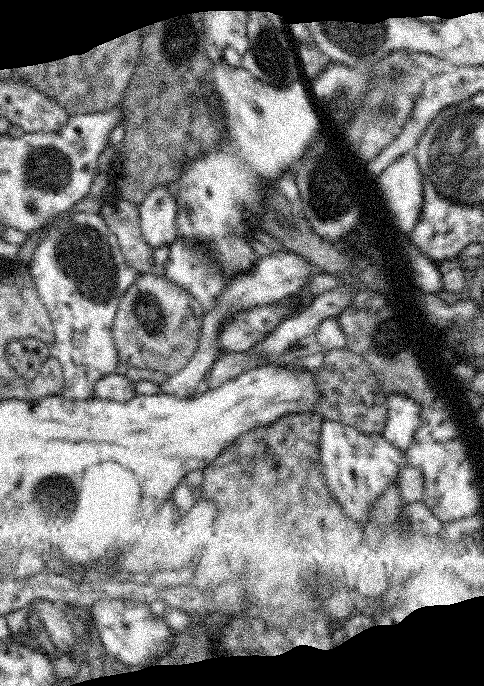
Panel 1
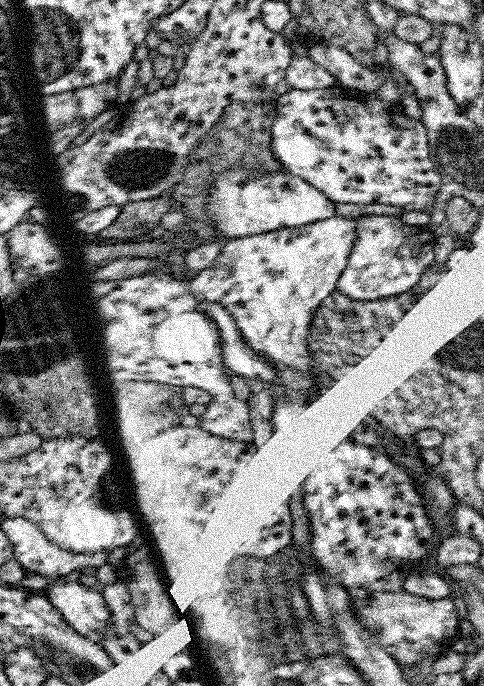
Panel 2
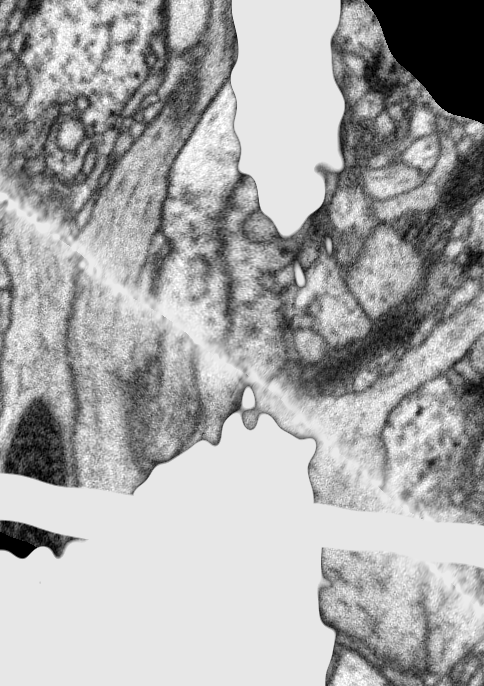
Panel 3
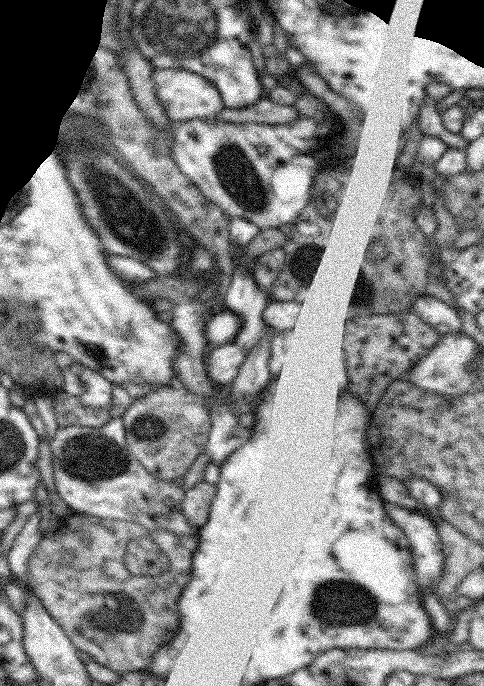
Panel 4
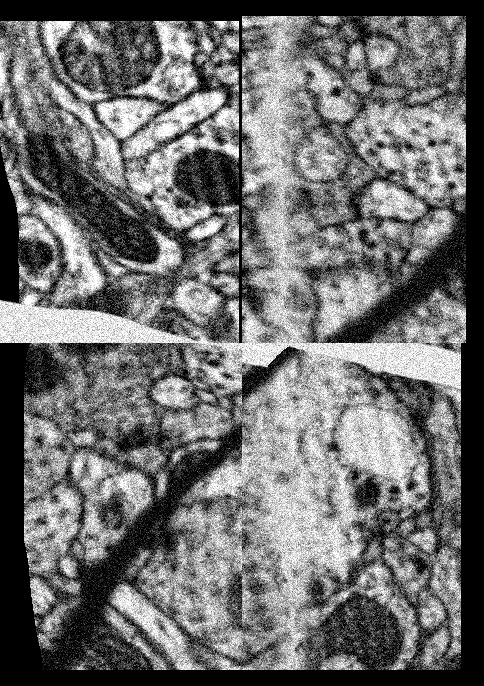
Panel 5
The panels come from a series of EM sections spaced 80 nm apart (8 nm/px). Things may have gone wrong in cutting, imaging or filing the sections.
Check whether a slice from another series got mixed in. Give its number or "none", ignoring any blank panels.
3

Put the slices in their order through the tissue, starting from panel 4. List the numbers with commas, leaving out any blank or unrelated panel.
4, 1, 5, 2

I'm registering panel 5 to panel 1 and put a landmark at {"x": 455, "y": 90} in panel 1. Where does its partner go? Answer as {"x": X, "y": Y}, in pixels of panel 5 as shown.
{"x": 43, "y": 64}

